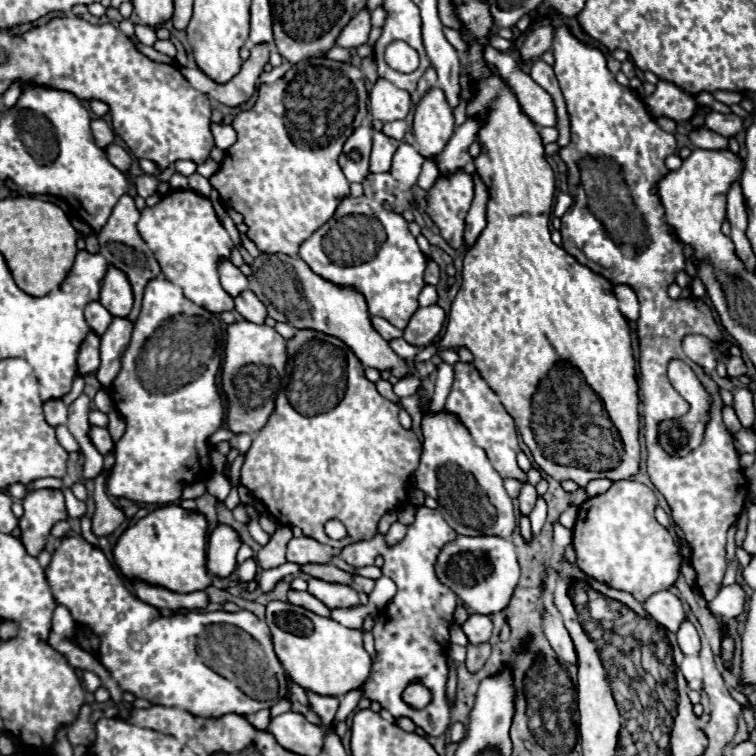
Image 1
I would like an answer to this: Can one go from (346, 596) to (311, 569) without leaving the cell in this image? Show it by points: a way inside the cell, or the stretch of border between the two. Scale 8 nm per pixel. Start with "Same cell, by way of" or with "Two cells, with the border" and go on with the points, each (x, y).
Two cells, with the border (311, 577), (318, 578), (318, 580), (324, 582), (353, 586)

